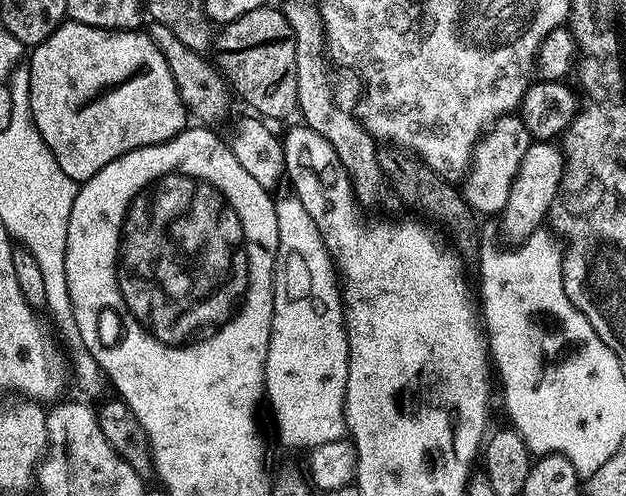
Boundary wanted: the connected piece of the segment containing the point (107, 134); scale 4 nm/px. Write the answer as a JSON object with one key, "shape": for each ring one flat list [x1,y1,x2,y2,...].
{"shape":[[67,20,63,25,58,26,40,46,34,47,30,54,31,59,26,63,29,68,29,108,33,120,37,124,37,132,41,132,41,140,45,140,45,144,49,144,53,156,57,156,57,164,61,164,61,172,65,172,65,176,69,176,77,183,88,182,90,178,97,176,97,172,101,172,101,168,105,168,105,164,117,160,122,154,128,154,137,148,156,146,171,138,176,138,188,125,187,107,184,106,179,95,179,86,173,80,173,72,169,72,169,64,165,62,161,48,157,48,150,33,144,32,142,29,102,30,93,28,89,24,77,24]]}

